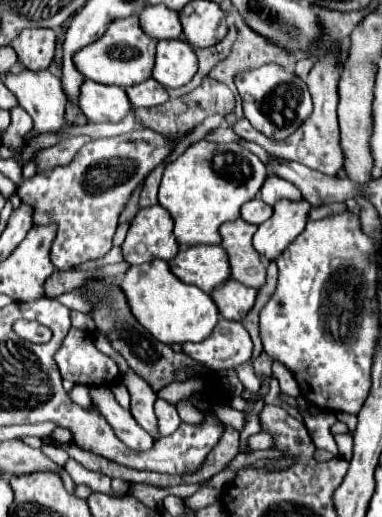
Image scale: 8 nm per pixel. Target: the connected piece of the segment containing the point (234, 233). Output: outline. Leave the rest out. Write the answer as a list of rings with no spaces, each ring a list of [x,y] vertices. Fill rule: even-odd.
[[[243,219],[227,221],[219,227],[221,247],[227,251],[231,277],[247,287],[259,287],[265,281],[265,265],[259,261],[259,253],[255,253],[251,245],[251,237],[257,225],[245,223]]]

